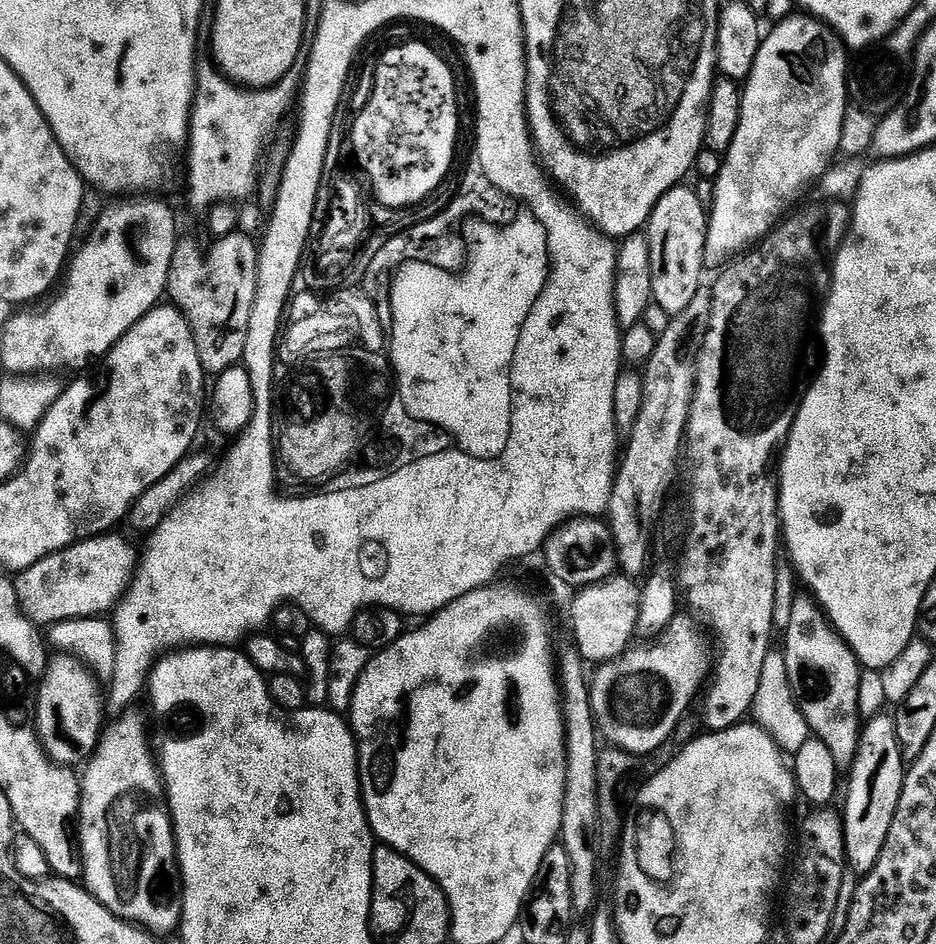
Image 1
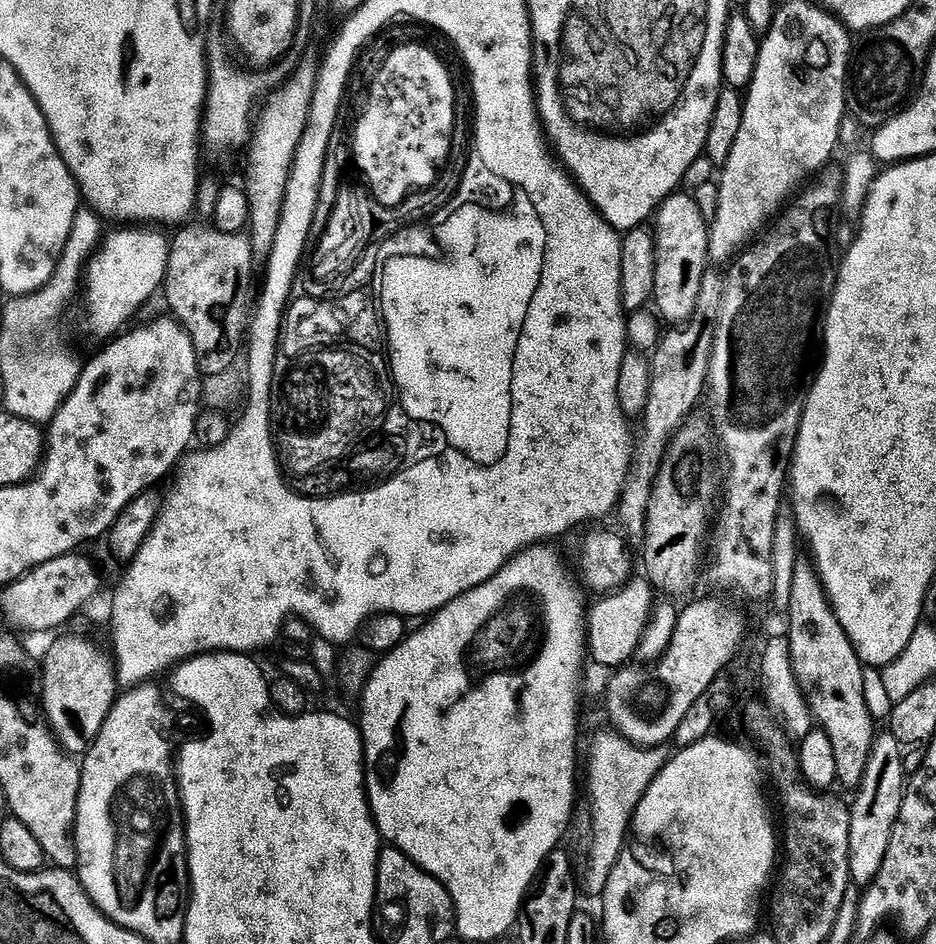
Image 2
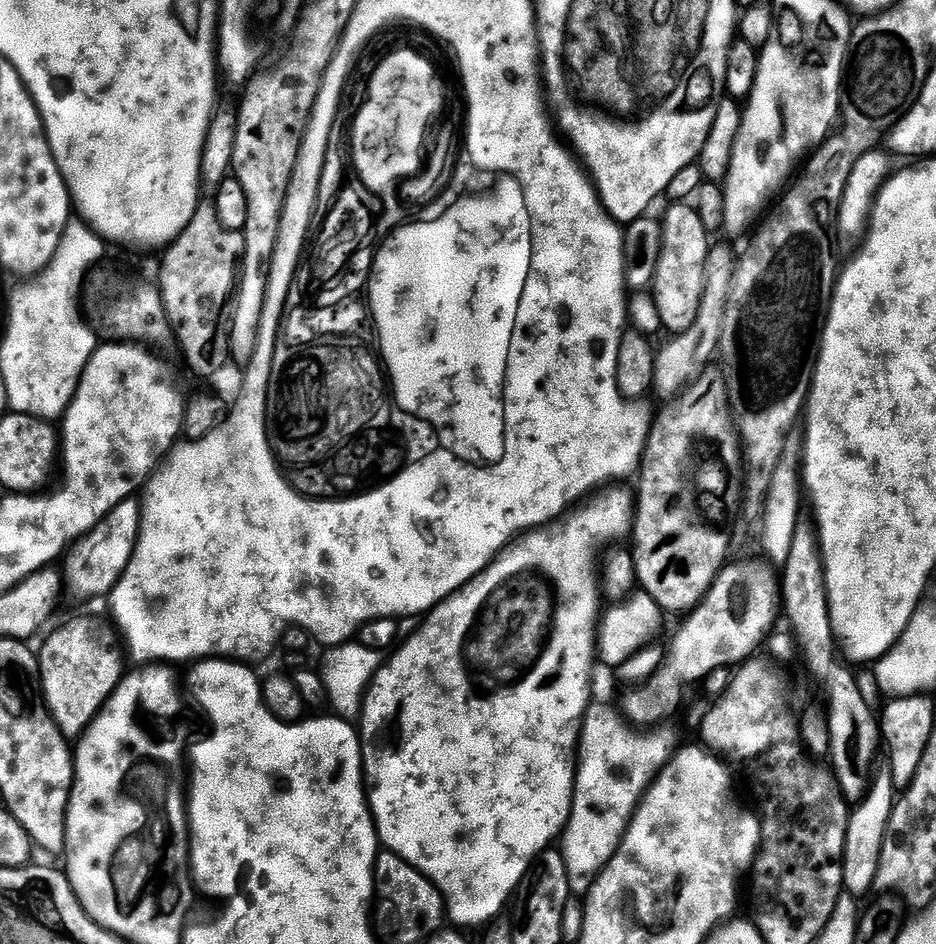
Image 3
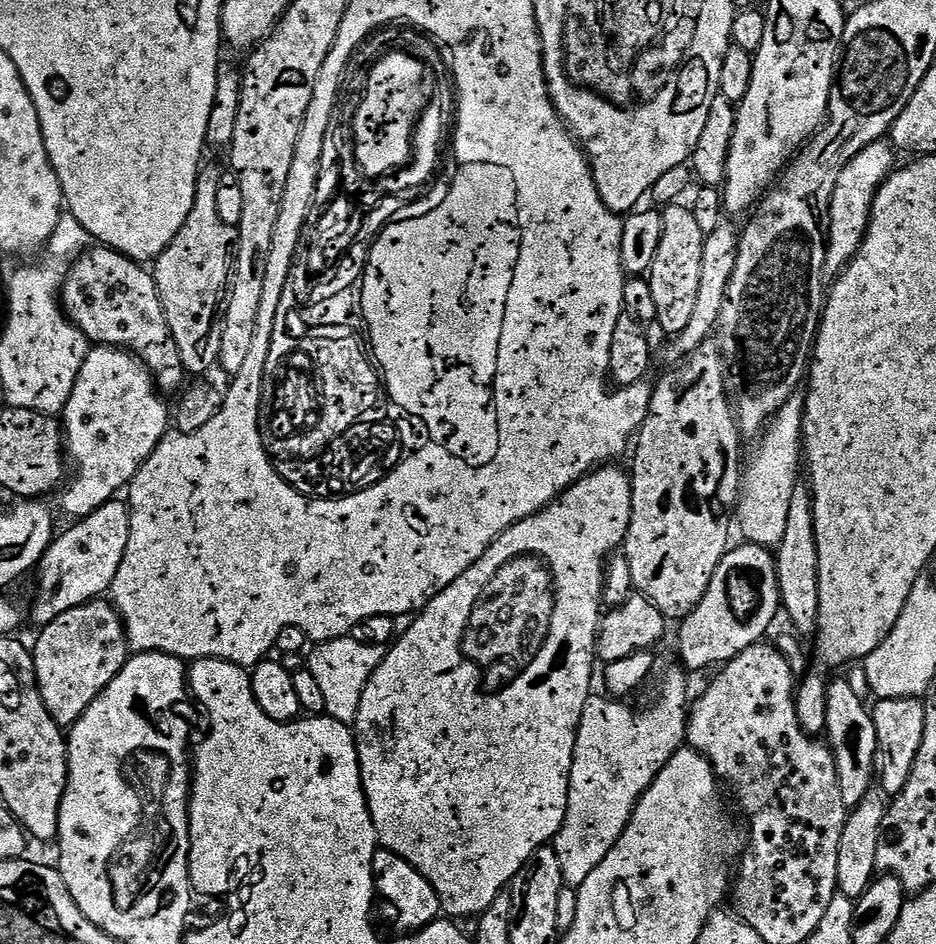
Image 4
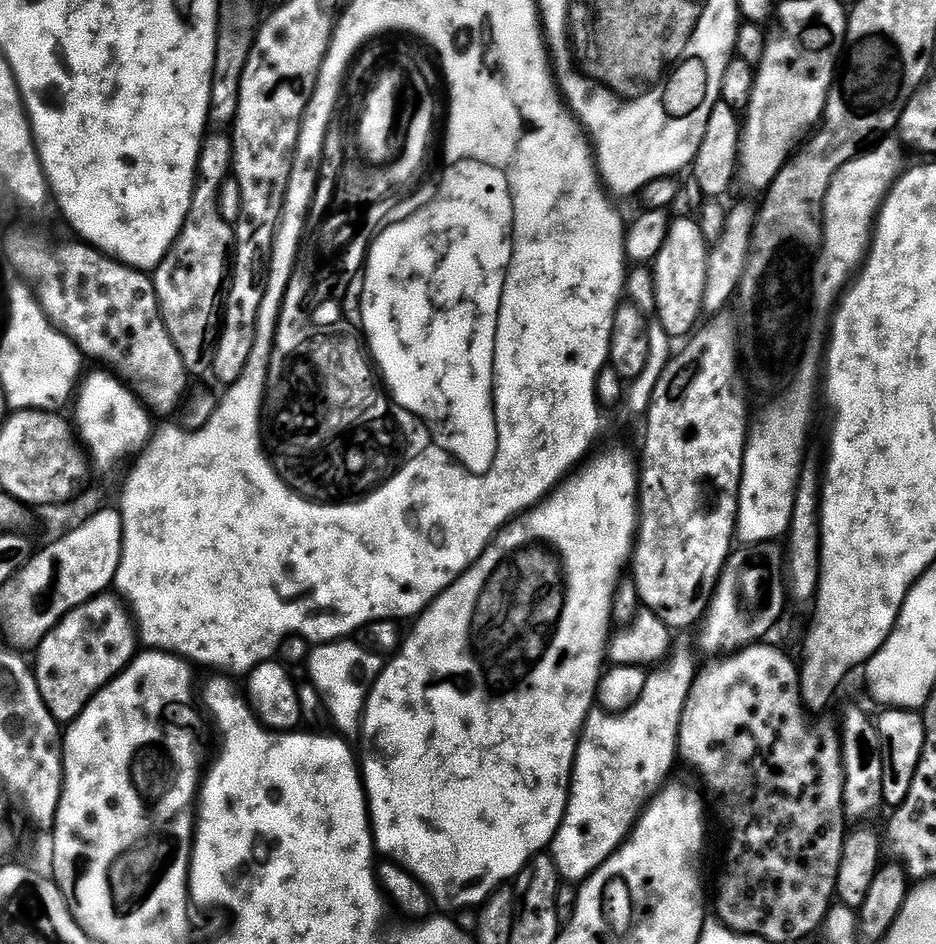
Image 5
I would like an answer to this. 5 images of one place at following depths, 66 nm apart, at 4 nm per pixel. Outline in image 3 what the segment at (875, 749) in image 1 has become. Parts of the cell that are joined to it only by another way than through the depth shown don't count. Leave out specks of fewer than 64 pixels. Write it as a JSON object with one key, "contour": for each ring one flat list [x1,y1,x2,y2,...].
{"contour":[[882,760,877,761,872,774,870,782,872,786,868,796,849,815,846,846,843,854,845,891,856,898,864,895,868,890,870,892,875,885,882,842,885,840,885,831,888,829,889,818,892,816,893,806,896,801,891,763,882,762]]}

